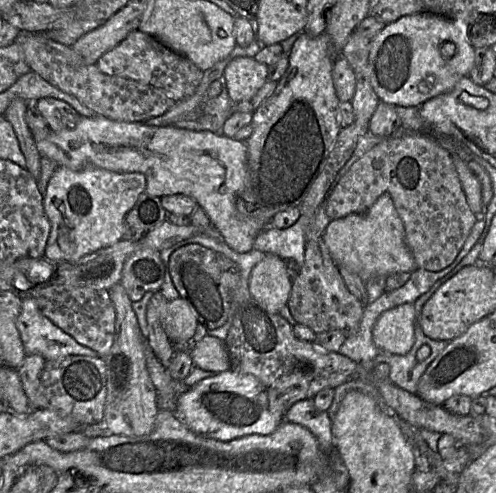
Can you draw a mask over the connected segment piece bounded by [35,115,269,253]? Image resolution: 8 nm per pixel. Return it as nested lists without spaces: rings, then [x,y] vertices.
[[[103,116],[81,117],[78,125],[67,131],[50,131],[42,140],[36,141],[42,158],[54,161],[58,167],[73,171],[86,168],[102,168],[117,173],[139,172],[146,177],[145,192],[159,198],[182,194],[193,198],[204,209],[211,225],[217,229],[224,242],[235,252],[245,253],[254,249],[254,241],[269,222],[242,219],[236,209],[236,200],[247,183],[247,146],[245,142],[228,138],[222,133],[208,130],[194,131],[174,126],[157,127],[145,122],[114,121]]]

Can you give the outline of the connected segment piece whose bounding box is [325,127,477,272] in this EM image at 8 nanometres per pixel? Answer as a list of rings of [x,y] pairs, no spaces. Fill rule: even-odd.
[[[400,127],[388,139],[367,151],[341,177],[327,197],[325,213],[330,220],[351,213],[363,214],[384,194],[391,197],[403,222],[406,243],[418,268],[437,272],[449,266],[463,247],[477,219],[466,200],[451,154],[435,139],[404,131]]]

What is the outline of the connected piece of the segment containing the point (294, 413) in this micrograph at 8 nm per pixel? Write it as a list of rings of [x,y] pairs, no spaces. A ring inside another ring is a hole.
[[[309,398],[293,404],[285,414],[285,421],[307,428],[317,439],[321,450],[333,449],[331,420],[327,411],[319,411],[314,399]]]

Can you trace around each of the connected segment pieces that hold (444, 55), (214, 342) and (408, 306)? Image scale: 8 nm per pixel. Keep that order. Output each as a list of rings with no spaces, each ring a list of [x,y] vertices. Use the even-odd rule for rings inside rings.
[[[430,12],[407,15],[386,24],[369,44],[368,69],[371,86],[380,101],[393,106],[420,107],[429,99],[452,91],[462,77],[469,76],[474,62],[475,49],[469,43],[466,27]]]
[[[209,335],[200,341],[194,341],[191,359],[195,367],[213,373],[232,369],[225,341]]]
[[[404,303],[381,314],[373,330],[373,342],[379,352],[404,355],[415,341],[416,315],[413,303]]]

